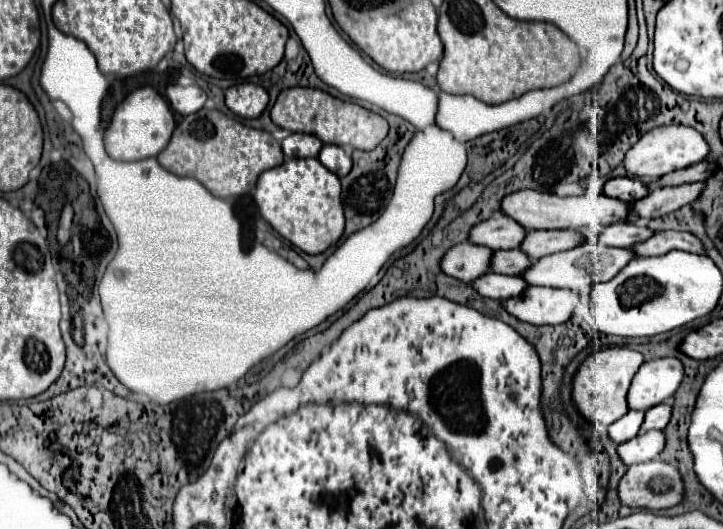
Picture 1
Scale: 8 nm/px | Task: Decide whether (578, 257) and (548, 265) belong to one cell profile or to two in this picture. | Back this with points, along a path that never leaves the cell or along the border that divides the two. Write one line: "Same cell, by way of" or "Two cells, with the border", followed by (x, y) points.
Same cell, by way of (562, 262)

